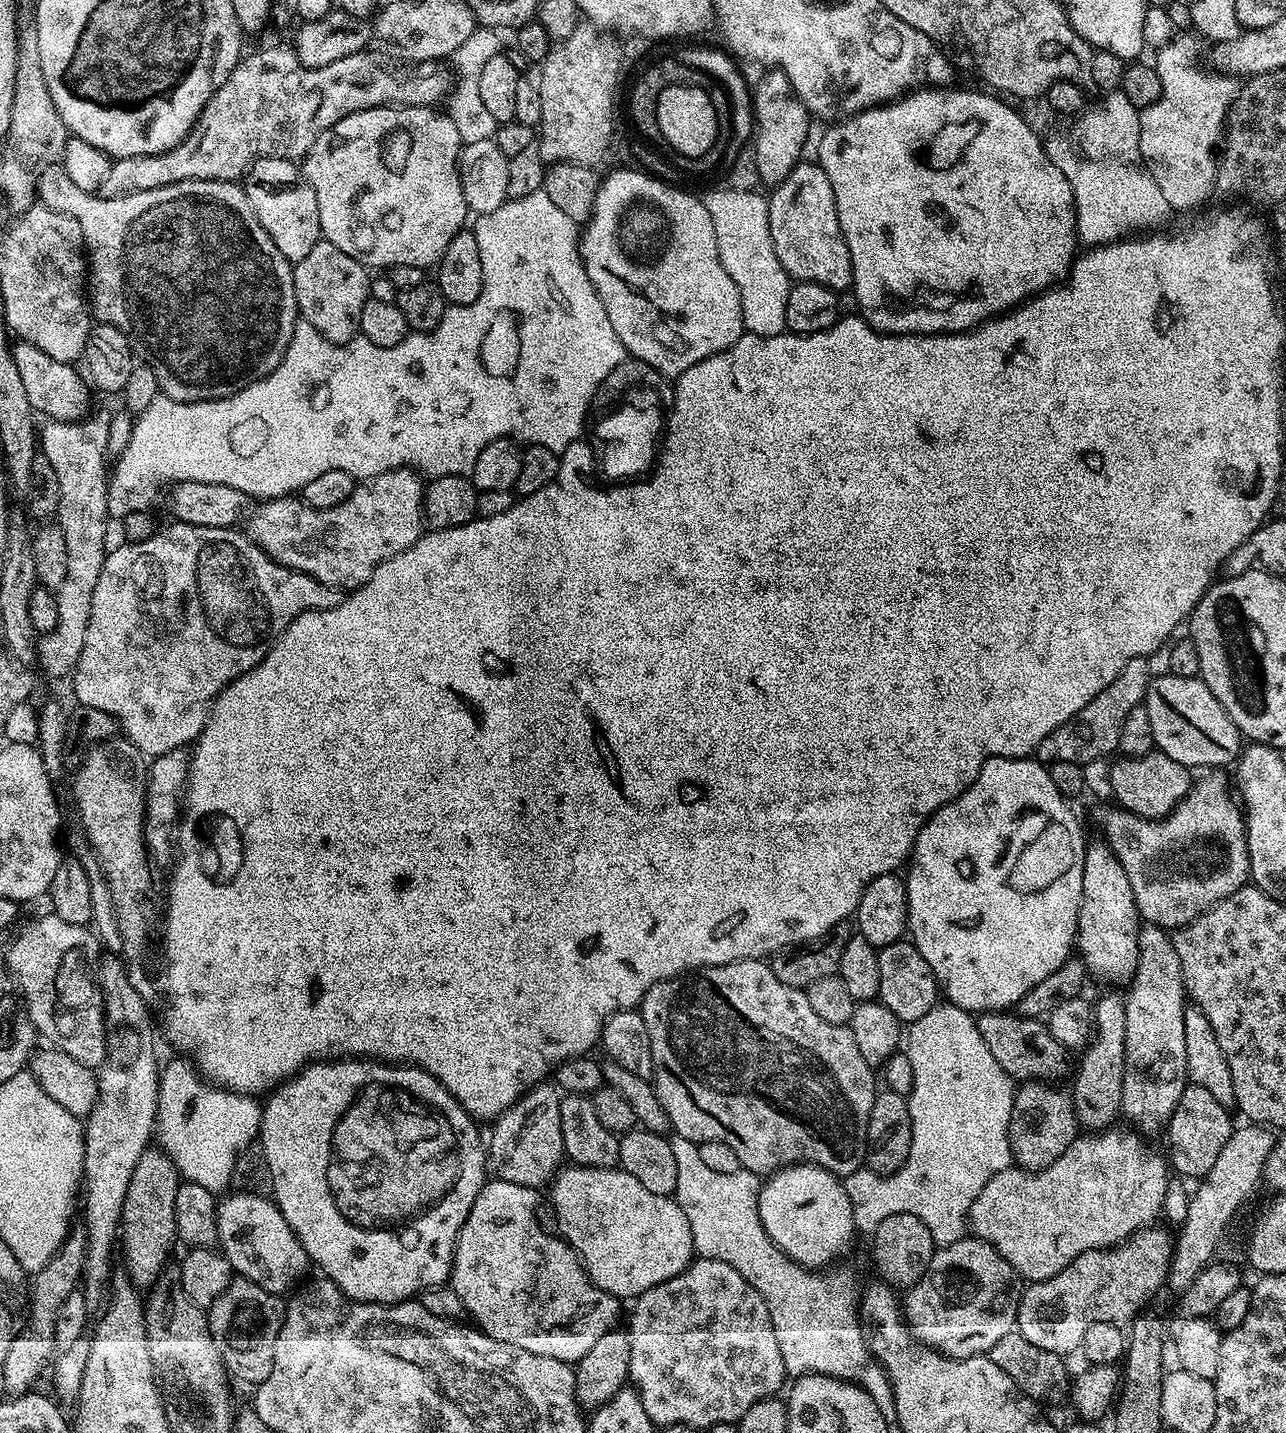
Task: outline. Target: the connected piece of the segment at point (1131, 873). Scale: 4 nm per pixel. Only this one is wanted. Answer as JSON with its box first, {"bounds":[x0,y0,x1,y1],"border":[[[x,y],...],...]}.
{"bounds":[1096,770,1250,930],"border":[[[1208,770],[1203,773],[1204,776],[1193,783],[1188,796],[1168,816],[1162,816],[1159,820],[1147,820],[1141,816],[1135,816],[1133,812],[1127,812],[1125,808],[1111,806],[1112,808],[1100,808],[1096,812],[1096,824],[1100,827],[1103,843],[1110,846],[1110,850],[1122,864],[1122,870],[1126,872],[1126,878],[1130,878],[1130,890],[1134,890],[1134,902],[1136,909],[1140,912],[1141,921],[1149,924],[1157,924],[1159,928],[1175,930],[1191,924],[1197,920],[1204,912],[1209,912],[1218,902],[1222,902],[1230,894],[1234,894],[1239,888],[1245,887],[1249,883],[1250,873],[1248,870],[1248,847],[1244,837],[1244,814],[1241,805],[1234,799],[1233,789],[1230,787],[1230,780],[1223,776],[1224,772],[1220,770]]]}

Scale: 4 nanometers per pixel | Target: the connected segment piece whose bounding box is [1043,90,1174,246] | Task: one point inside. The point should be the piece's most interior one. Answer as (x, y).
(1115, 196)

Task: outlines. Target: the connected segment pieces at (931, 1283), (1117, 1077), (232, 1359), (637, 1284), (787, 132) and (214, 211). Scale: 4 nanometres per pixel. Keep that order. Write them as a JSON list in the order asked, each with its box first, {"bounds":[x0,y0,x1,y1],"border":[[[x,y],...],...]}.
[{"bounds":[902,1238,1022,1360],"border":[[[963,1238],[953,1244],[935,1249],[925,1272],[916,1284],[907,1289],[902,1300],[902,1315],[910,1329],[910,1335],[918,1344],[924,1344],[944,1356],[965,1360],[971,1356],[983,1356],[1007,1332],[1016,1327],[1016,1311],[1020,1305],[1022,1281],[1015,1270],[985,1240]]]},{"bounds":[1070,990,1126,1133],"border":[[[1108,990],[1092,1004],[1092,1039],[1079,1053],[1080,1065],[1075,1065],[1076,1081],[1070,1087],[1076,1123],[1089,1133],[1103,1132],[1117,1123],[1121,1115],[1122,1082],[1126,1066],[1126,1006],[1125,997],[1116,990]]]},{"bounds":[207,1278,285,1386],"border":[[[234,1278],[230,1286],[207,1309],[208,1329],[222,1354],[222,1362],[229,1377],[245,1380],[258,1386],[274,1370],[274,1346],[278,1346],[278,1334],[284,1325],[285,1301],[279,1295],[267,1292],[250,1280]]]},{"bounds":[551,1166,694,1298],"border":[[[579,1166],[561,1167],[556,1172],[554,1179],[551,1181],[552,1188],[552,1212],[556,1215],[556,1224],[559,1235],[572,1245],[573,1251],[579,1256],[581,1264],[584,1266],[588,1277],[597,1284],[602,1290],[606,1290],[610,1295],[617,1298],[635,1298],[641,1296],[646,1290],[674,1278],[677,1274],[684,1271],[694,1259],[694,1249],[692,1246],[692,1235],[690,1234],[690,1222],[686,1222],[686,1214],[682,1214],[682,1206],[678,1206],[672,1196],[663,1196],[662,1194],[653,1194],[638,1182],[631,1174],[626,1174],[623,1168],[617,1166],[614,1168],[581,1168]]]},{"bounds":[751,70,810,186],"border":[[[768,70],[751,89],[752,114],[754,117],[754,155],[760,175],[760,184],[775,186],[782,183],[801,163],[802,146],[810,121],[808,107],[800,101],[790,78],[779,70]]]},{"bounds":[46,166,298,402],"border":[[[63,166],[49,168],[46,173],[46,184],[47,180],[46,207],[50,210],[58,210],[62,214],[70,214],[70,218],[74,218],[78,226],[82,226],[86,260],[90,265],[90,308],[95,319],[99,323],[109,324],[122,330],[122,334],[126,334],[126,338],[134,345],[135,351],[139,355],[140,352],[144,355],[141,357],[155,362],[152,364],[152,369],[160,380],[160,390],[163,395],[178,402],[226,398],[242,390],[246,385],[253,384],[255,380],[268,376],[276,369],[278,362],[282,362],[298,319],[296,291],[292,277],[293,265],[281,254],[278,246],[274,246],[270,234],[262,230],[239,183],[230,180],[187,180],[174,182],[170,186],[158,186],[158,190],[142,190],[118,198],[106,198],[86,190],[78,190],[78,186],[74,186],[70,174],[66,174]]]}]

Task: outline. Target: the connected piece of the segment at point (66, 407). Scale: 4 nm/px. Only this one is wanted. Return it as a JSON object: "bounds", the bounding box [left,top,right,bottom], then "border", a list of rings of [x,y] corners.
{"bounds":[12,342,93,421],"border":[[[23,342],[12,344],[12,357],[14,358],[14,366],[18,366],[18,375],[22,378],[22,387],[26,389],[26,398],[30,398],[33,413],[40,415],[41,412],[42,415],[48,416],[44,418],[49,421],[80,420],[89,415],[90,407],[88,408],[88,403],[91,402],[91,394],[93,395],[93,393],[90,391],[89,381],[81,373],[80,377],[72,364],[58,362],[49,352],[43,352],[38,346]]]}

